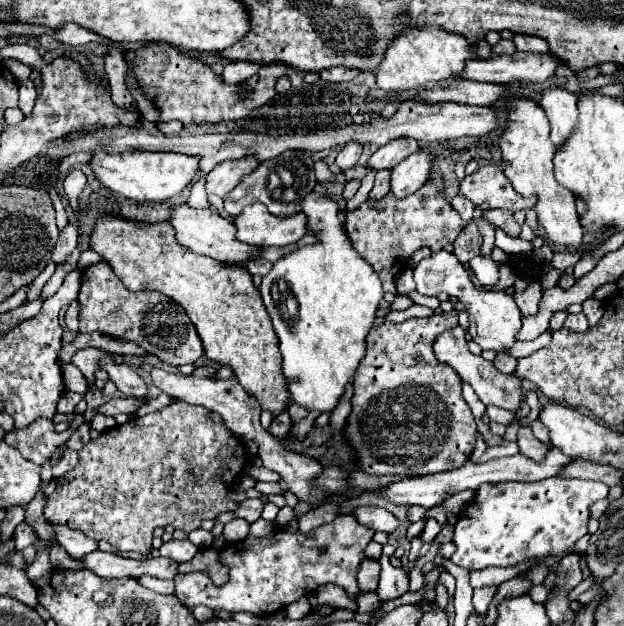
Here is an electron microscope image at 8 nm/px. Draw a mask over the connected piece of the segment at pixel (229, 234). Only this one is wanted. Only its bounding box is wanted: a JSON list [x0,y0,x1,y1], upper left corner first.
[170,204,262,264]

